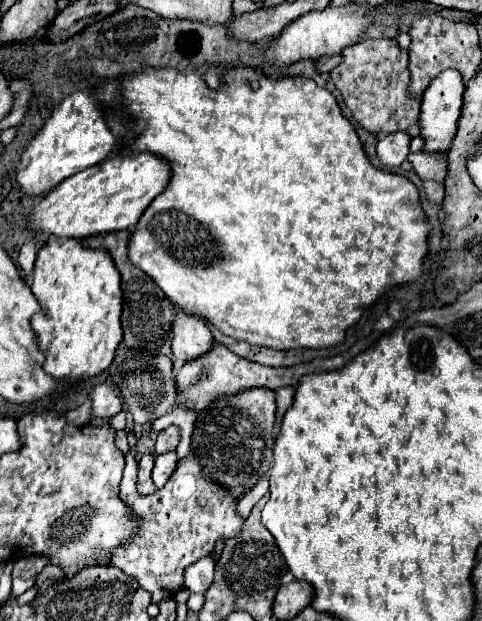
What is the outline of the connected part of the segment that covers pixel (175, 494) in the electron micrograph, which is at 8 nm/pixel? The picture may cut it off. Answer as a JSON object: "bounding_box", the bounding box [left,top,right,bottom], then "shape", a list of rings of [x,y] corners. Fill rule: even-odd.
{"bounding_box":[111,448,245,604],"shape":[[[191,448],[191,452],[179,460],[177,470],[167,484],[149,496],[141,496],[137,492],[137,474],[138,462],[129,452],[125,454],[121,500],[135,510],[141,522],[137,536],[115,552],[111,564],[137,578],[141,588],[151,592],[153,604],[161,604],[183,588],[187,566],[209,556],[219,540],[241,534],[245,518],[237,514],[239,498],[235,498],[225,486],[203,476],[203,466],[195,448]]]}

